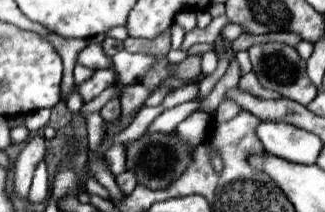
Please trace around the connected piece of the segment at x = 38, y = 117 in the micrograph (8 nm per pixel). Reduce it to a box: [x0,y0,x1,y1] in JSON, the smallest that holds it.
[25,108,51,132]

